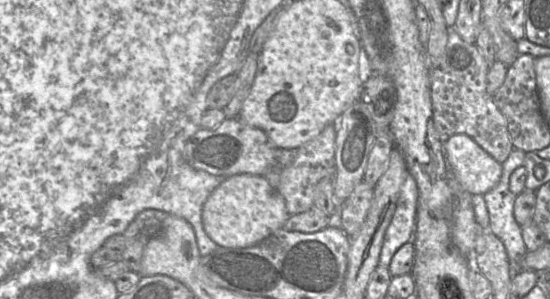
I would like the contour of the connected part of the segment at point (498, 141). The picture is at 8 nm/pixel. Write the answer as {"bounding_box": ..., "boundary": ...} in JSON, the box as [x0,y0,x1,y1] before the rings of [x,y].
{"bounding_box":[430,28,514,164],"boundary":[[[449,28],[444,55],[432,62],[430,70],[433,121],[439,139],[444,143],[454,134],[466,134],[491,157],[502,164],[514,146],[507,121],[486,90],[486,76],[490,64],[481,55],[475,43],[467,43]]]}

